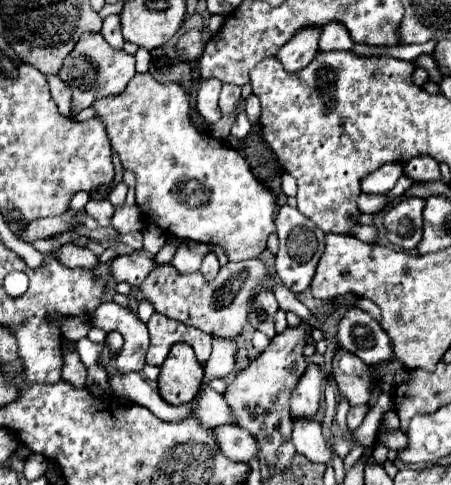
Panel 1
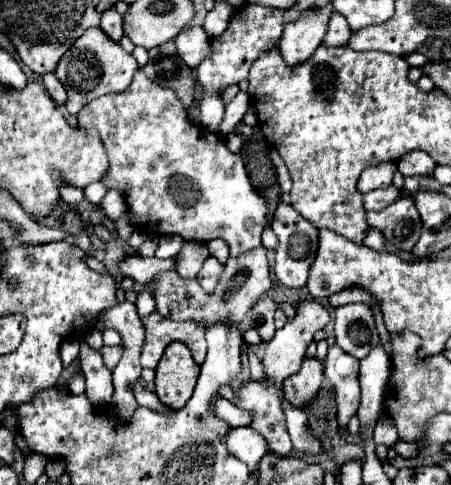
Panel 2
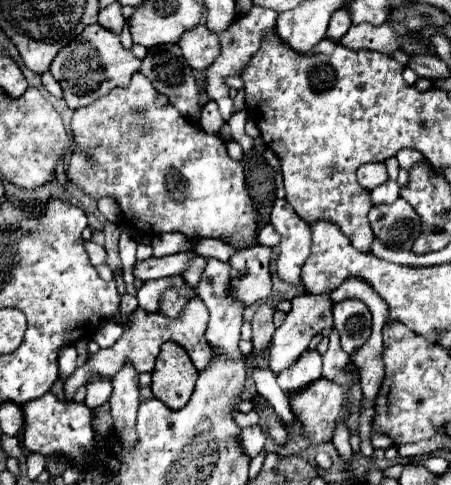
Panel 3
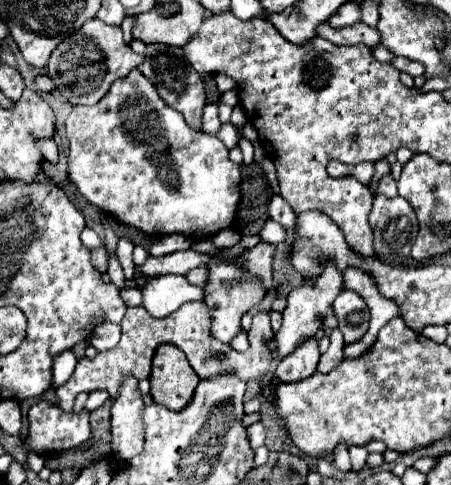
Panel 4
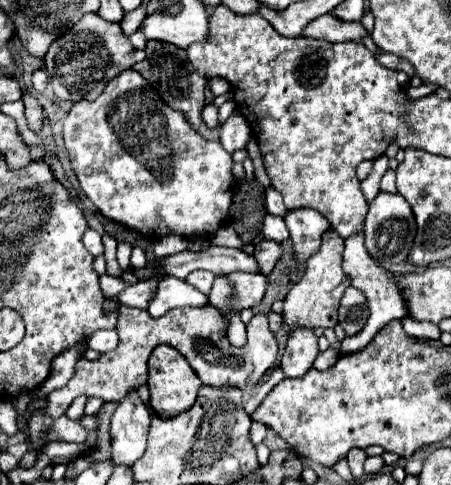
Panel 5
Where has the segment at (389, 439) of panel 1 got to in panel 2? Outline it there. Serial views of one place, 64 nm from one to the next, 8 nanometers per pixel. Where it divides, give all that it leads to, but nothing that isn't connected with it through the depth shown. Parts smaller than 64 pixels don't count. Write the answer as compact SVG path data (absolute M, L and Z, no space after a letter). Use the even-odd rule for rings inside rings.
M396 442L394 450L402 456L402 458L416 458L420 456L420 448L418 444L410 444L410 442Z

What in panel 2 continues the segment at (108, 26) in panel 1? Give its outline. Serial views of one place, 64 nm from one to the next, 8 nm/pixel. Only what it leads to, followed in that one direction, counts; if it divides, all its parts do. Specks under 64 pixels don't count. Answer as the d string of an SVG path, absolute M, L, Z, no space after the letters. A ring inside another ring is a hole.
M108 8L108 10L102 14L100 28L102 28L112 40L116 40L116 42L124 36L124 20L122 20L122 16L116 12L116 8Z

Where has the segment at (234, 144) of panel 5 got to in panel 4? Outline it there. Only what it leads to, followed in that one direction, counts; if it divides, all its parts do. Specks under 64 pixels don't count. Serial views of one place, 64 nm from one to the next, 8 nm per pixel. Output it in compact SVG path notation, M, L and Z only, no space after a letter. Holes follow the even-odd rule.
M226 122L226 124L222 124L222 128L216 136L224 142L224 146L228 150L232 150L232 148L238 146L238 140L242 138L242 128L236 128L232 122Z

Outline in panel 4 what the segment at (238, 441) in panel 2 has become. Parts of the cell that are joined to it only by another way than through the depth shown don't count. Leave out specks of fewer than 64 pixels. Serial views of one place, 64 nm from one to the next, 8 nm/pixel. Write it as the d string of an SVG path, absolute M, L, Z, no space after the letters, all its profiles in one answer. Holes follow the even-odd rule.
M256 422L252 426L248 426L248 436L250 436L250 446L256 450L258 446L264 444L264 436L266 436L266 428L262 422Z

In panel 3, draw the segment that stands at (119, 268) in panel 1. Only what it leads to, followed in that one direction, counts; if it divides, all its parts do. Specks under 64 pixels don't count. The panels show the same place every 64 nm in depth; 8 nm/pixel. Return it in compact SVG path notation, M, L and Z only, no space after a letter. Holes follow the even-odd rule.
M180 252L172 256L162 256L162 258L148 258L142 262L136 262L134 266L134 276L138 280L154 280L154 278L164 278L164 276L174 276L182 274L186 266L196 258L196 254L190 252Z

